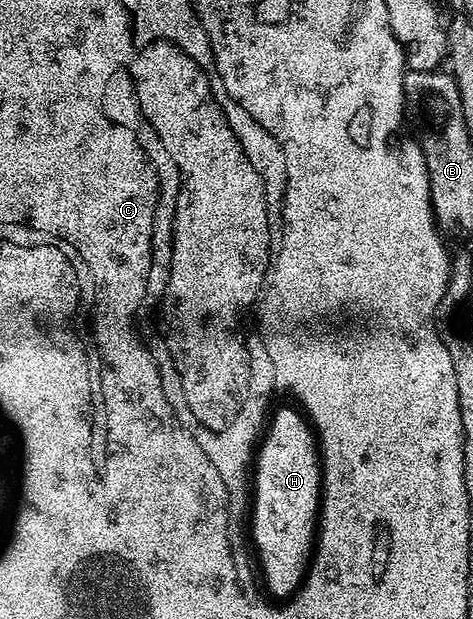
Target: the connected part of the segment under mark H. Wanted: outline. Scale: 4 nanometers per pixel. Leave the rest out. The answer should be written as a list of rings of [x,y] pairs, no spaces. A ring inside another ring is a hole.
[[[283,408],[272,420],[270,417],[253,464],[253,515],[249,532],[255,535],[258,567],[271,580],[275,592],[291,592],[303,583],[321,515],[321,452],[312,425],[299,412]]]

